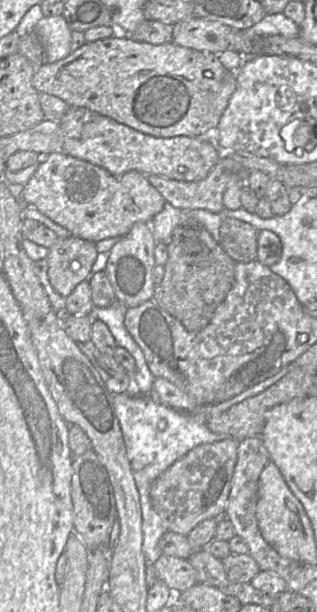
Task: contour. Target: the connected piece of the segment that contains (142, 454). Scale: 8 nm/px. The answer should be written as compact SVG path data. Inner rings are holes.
M293 362L283 367L275 375L244 390L231 399L216 405L200 405L191 410L175 410L169 408L149 395L133 393L113 394L113 405L119 420L132 474L139 492L142 511L142 551L147 562L154 563L162 555L159 548L159 541L166 532L160 516L151 504L150 488L152 483L177 459L184 456L194 447L200 444L222 441L230 437L228 434L214 433L208 428L207 422L211 417L221 414L247 398L260 394L276 384L291 370L293 370Z

